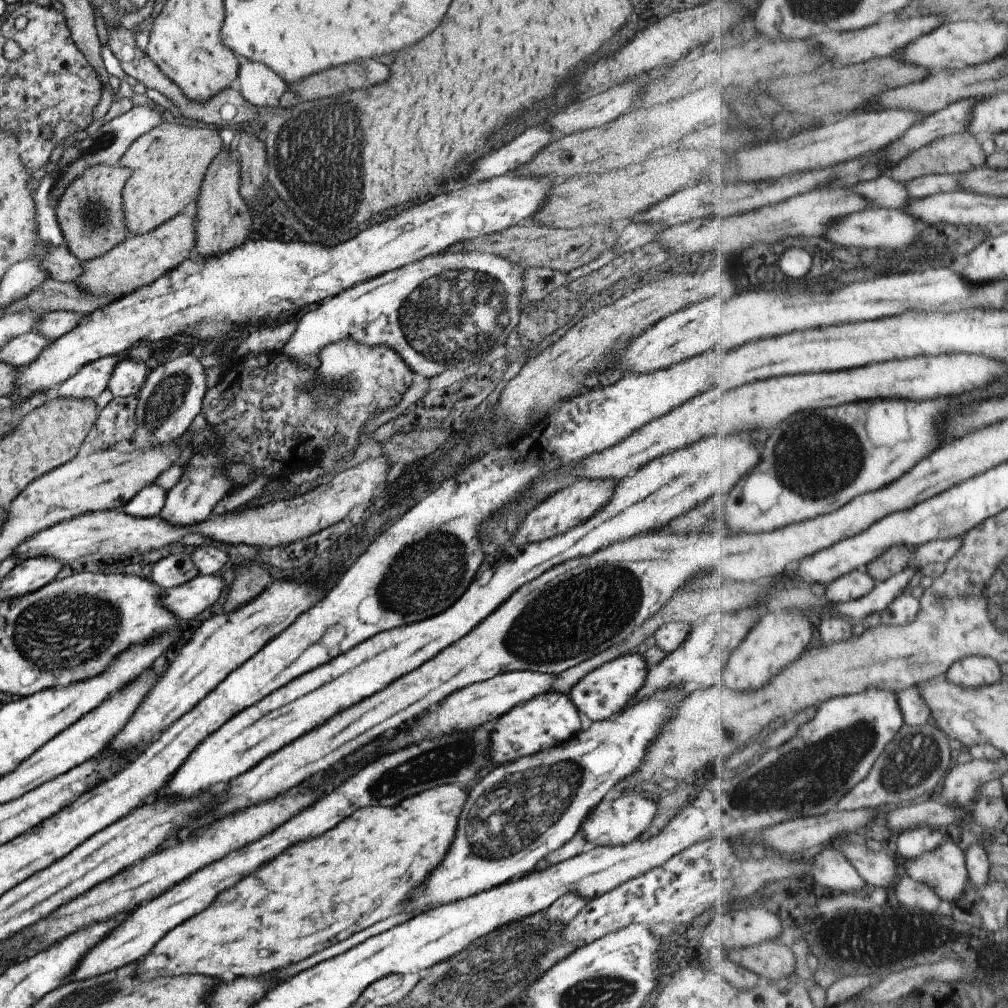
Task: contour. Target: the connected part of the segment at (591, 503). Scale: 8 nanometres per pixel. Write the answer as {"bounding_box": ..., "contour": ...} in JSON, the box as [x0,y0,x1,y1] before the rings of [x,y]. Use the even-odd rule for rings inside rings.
{"bounding_box":[510,479,618,545],"contour":[[[582,479],[566,487],[563,491],[554,493],[523,518],[510,541],[517,545],[537,543],[571,531],[579,524],[584,524],[610,502],[618,483],[618,479]]]}

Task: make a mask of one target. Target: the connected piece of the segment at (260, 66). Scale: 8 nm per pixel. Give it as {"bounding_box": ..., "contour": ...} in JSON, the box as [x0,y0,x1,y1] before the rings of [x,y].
{"bounding_box":[235,59,288,107],"contour":[[[246,59],[239,65],[235,86],[251,105],[276,107],[288,84],[266,63]]]}

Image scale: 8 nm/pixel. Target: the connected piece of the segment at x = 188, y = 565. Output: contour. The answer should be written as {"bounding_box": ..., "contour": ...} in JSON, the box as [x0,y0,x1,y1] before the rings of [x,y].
{"bounding_box":[149,551,199,590],"contour":[[[189,551],[161,558],[153,564],[151,571],[149,580],[156,583],[160,590],[187,583],[199,575]]]}

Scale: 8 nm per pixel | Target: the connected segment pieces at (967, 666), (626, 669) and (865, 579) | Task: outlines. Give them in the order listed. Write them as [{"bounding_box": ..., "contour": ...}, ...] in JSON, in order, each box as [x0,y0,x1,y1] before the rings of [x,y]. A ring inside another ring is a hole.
[{"bounding_box":[945,655,1004,688],"contour":[[[972,655],[955,662],[945,675],[954,684],[978,688],[999,683],[1004,673],[1001,664],[995,658]]]},{"bounding_box":[568,652,648,721],"contour":[[[634,652],[616,657],[614,660],[609,660],[586,674],[580,682],[577,682],[570,689],[568,696],[570,696],[574,706],[582,714],[586,714],[590,720],[601,721],[610,719],[622,712],[632,702],[631,698],[644,682],[647,668],[648,665],[646,660],[644,660],[644,656]]]},{"bounding_box":[826,570,878,602],"contour":[[[857,570],[827,586],[826,595],[833,602],[852,602],[874,591],[878,581],[867,570]]]}]

